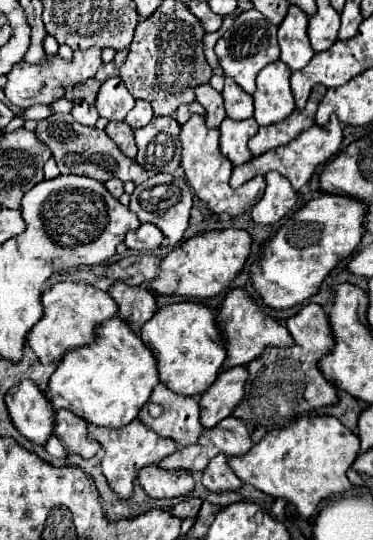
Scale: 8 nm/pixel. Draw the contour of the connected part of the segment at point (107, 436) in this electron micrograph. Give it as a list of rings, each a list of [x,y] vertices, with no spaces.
[[[133,420],[131,424],[117,428],[117,430],[109,430],[109,428],[101,428],[101,426],[89,426],[87,436],[89,436],[89,440],[99,442],[101,448],[105,450],[105,456],[101,460],[101,470],[103,470],[103,476],[107,478],[107,482],[109,482],[109,488],[121,500],[131,498],[133,482],[135,482],[135,476],[141,468],[151,466],[151,464],[159,464],[165,456],[169,456],[177,450],[177,444],[173,440],[159,438],[151,428],[141,424],[139,420]]]

